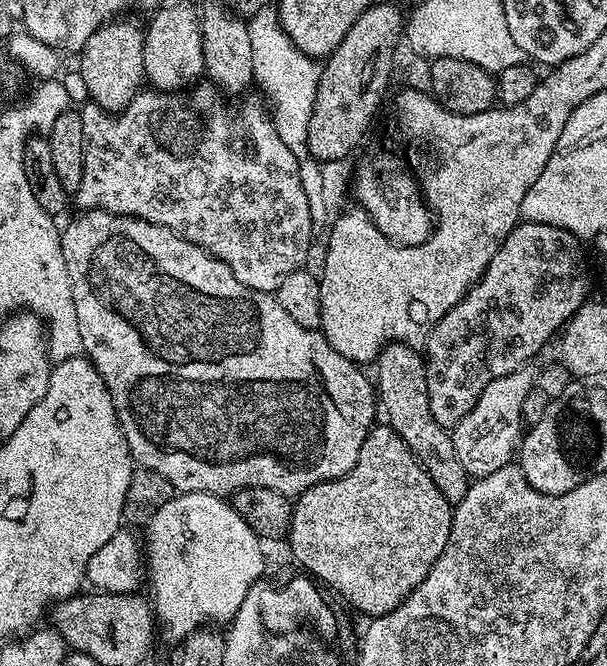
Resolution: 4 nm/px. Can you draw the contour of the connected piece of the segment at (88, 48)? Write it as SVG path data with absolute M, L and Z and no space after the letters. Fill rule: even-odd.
M117 18L90 34L86 46L78 53L80 76L84 79L87 99L107 112L121 112L141 91L145 83L144 75L144 35L140 28L128 18ZM141 83L141 84L140 84Z

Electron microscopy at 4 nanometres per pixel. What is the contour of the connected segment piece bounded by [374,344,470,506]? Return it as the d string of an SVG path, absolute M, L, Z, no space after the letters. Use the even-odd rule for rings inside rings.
M388 344L375 361L376 376L374 387L392 429L410 446L410 450L418 458L420 465L434 478L434 486L442 490L451 504L458 505L466 498L466 490L470 483L467 470L458 462L458 453L454 450L452 433L443 428L430 414L430 394L426 390L425 357L408 344Z

